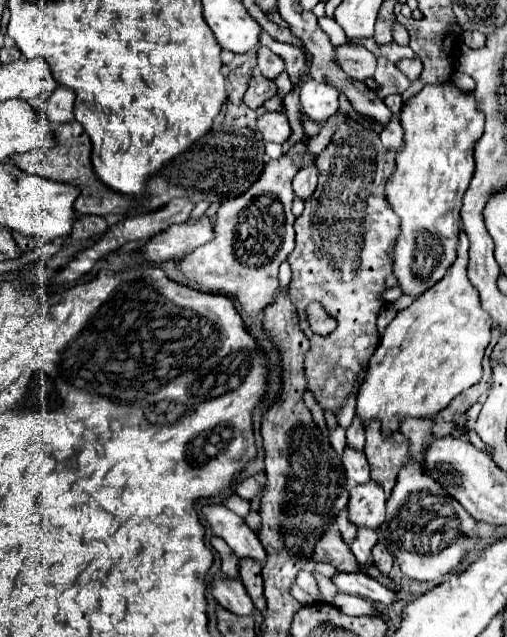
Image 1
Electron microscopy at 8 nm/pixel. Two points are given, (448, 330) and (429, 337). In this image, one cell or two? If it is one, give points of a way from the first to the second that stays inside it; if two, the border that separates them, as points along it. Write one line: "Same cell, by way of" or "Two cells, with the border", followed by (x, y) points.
Same cell, by way of (438, 335)

